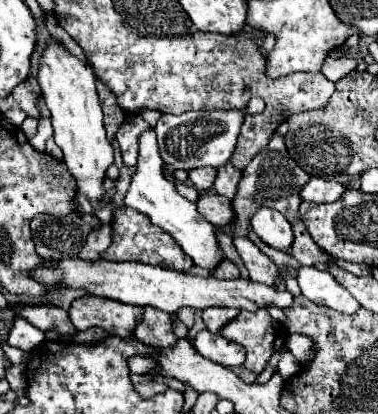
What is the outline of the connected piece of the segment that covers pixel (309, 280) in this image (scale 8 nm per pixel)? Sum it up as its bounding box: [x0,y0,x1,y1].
[296,267,360,313]

